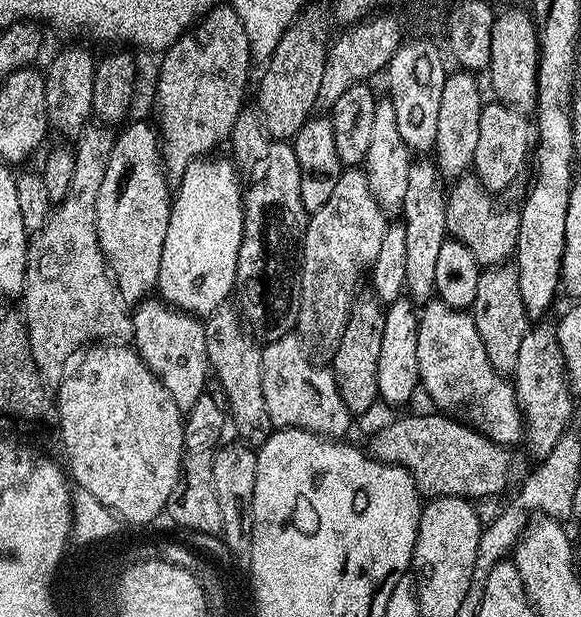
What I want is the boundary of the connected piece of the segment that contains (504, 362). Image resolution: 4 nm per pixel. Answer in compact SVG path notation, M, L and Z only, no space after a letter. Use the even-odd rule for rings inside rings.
M503 263L482 269L480 283L476 283L472 316L476 331L480 331L480 343L484 343L488 363L497 373L513 375L516 371L516 359L520 359L520 343L528 328L524 299L520 299L518 270L513 264Z

